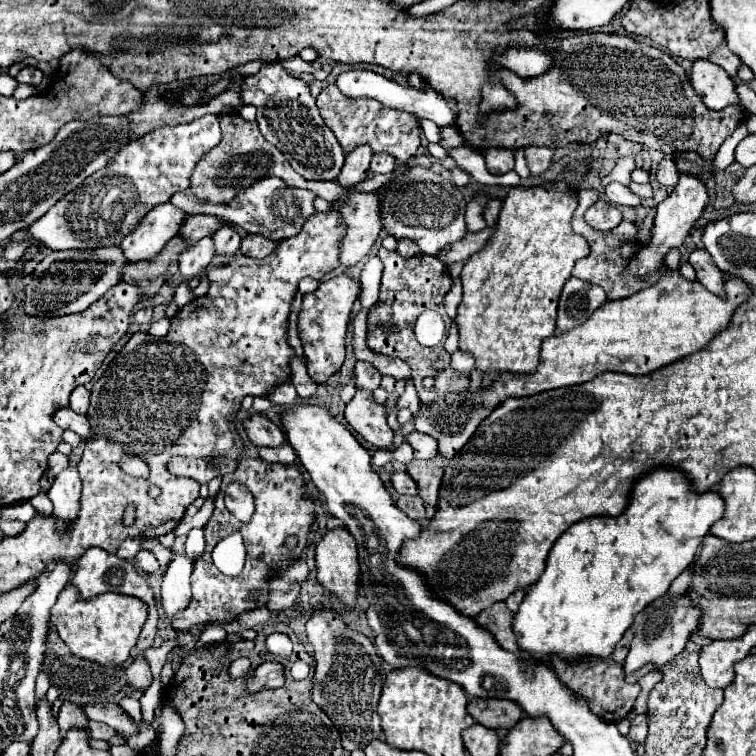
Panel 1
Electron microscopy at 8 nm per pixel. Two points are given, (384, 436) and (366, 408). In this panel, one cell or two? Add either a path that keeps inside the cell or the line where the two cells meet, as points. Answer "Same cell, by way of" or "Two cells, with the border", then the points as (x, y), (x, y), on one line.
Same cell, by way of (382, 435), (362, 428)

